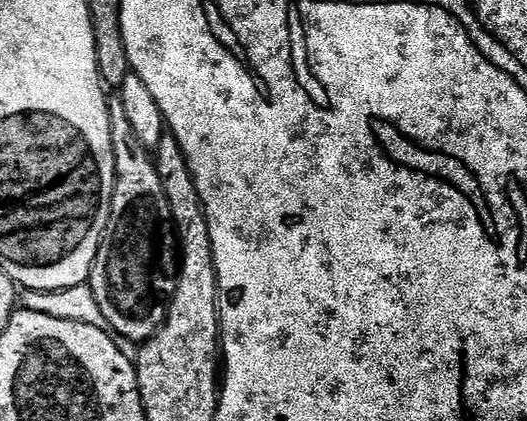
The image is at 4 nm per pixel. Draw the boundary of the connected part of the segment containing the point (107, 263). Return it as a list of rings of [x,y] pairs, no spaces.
[[[109,99],[108,109],[116,159],[116,189],[112,195],[108,225],[100,240],[100,249],[94,258],[94,266],[92,273],[88,275],[87,285],[94,294],[94,302],[98,302],[98,310],[102,310],[104,324],[121,341],[133,340],[136,346],[140,346],[145,340],[151,339],[168,320],[168,305],[171,304],[172,296],[176,293],[176,283],[180,281],[182,253],[176,235],[176,223],[170,214],[170,202],[166,202],[166,190],[162,190],[162,178],[158,178],[153,153],[144,148],[142,142],[138,142],[126,118],[126,110],[122,110],[120,99]]]

